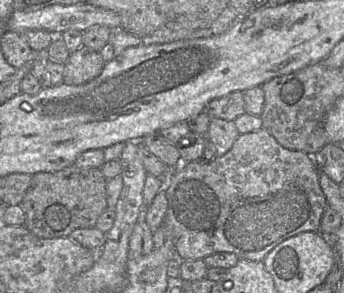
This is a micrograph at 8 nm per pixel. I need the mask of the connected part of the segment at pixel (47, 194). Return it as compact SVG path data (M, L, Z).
M75 165L32 175L20 204L24 210L24 227L43 239L68 237L75 229L94 227L107 208L107 180L100 168Z

